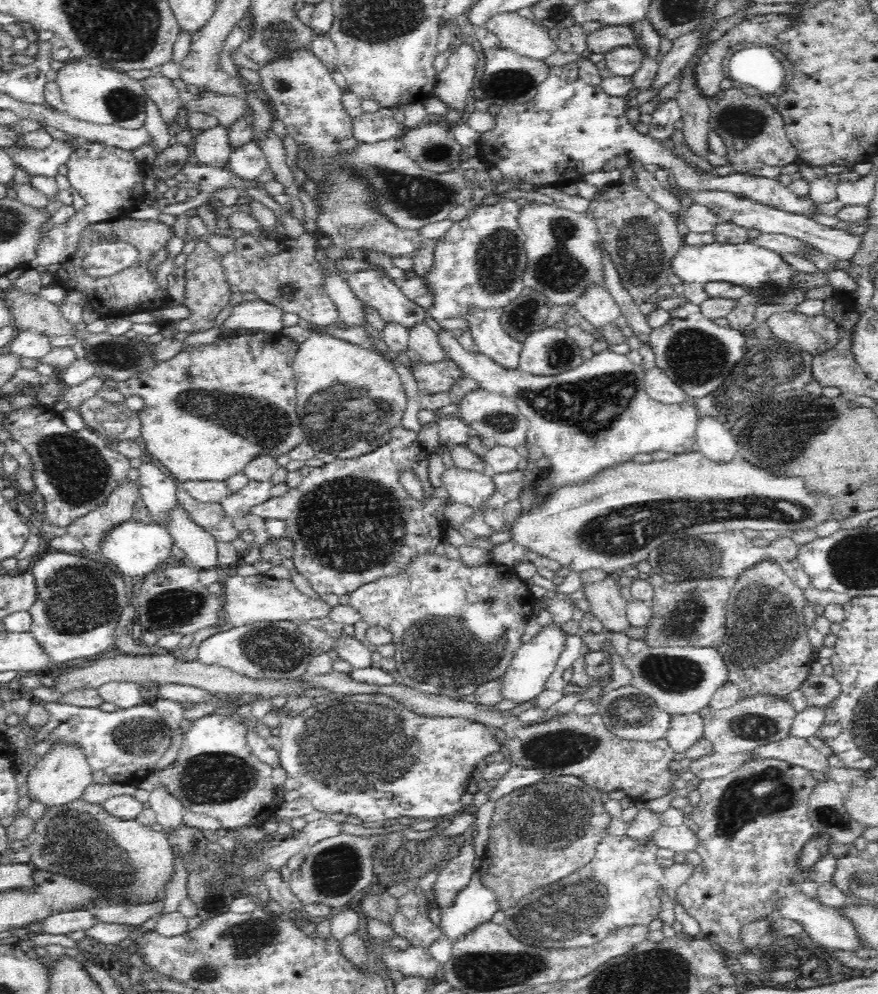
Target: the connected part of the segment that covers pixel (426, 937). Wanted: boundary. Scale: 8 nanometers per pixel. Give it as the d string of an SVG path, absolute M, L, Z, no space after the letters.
M419 887L410 889L398 899L398 905L397 914L389 924L394 934L408 939L414 946L428 949L441 935L439 927L430 920L430 910L437 906L436 887L428 894Z

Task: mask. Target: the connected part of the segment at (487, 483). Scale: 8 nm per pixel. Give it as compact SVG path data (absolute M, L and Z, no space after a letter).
M458 467L446 468L442 474L442 487L450 491L452 500L468 506L480 506L493 493L495 484L489 471L474 472Z

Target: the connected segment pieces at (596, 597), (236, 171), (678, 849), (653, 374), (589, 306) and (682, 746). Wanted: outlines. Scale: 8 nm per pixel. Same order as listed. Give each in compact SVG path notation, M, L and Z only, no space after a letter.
M616 575L581 587L592 614L602 621L604 630L608 632L622 632L630 626L625 609L627 601L622 597L619 587Z
M253 140L242 148L232 151L229 158L229 170L234 178L254 182L260 178L260 174L268 167L268 161L260 146L256 146Z
M686 824L678 827L666 825L658 827L658 830L652 834L651 842L658 849L674 851L679 858L687 852L694 852L698 846L696 834Z
M656 366L645 372L645 391L660 404L682 404L686 393Z
M593 287L585 292L574 305L579 314L598 331L615 324L621 311L611 292L607 288Z
M700 713L672 716L670 728L666 734L670 748L678 754L690 750L704 736L703 717Z

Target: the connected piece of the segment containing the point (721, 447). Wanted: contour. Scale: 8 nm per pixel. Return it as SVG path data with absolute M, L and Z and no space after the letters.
M704 416L699 421L696 450L716 464L730 464L737 452L734 436L713 418Z

